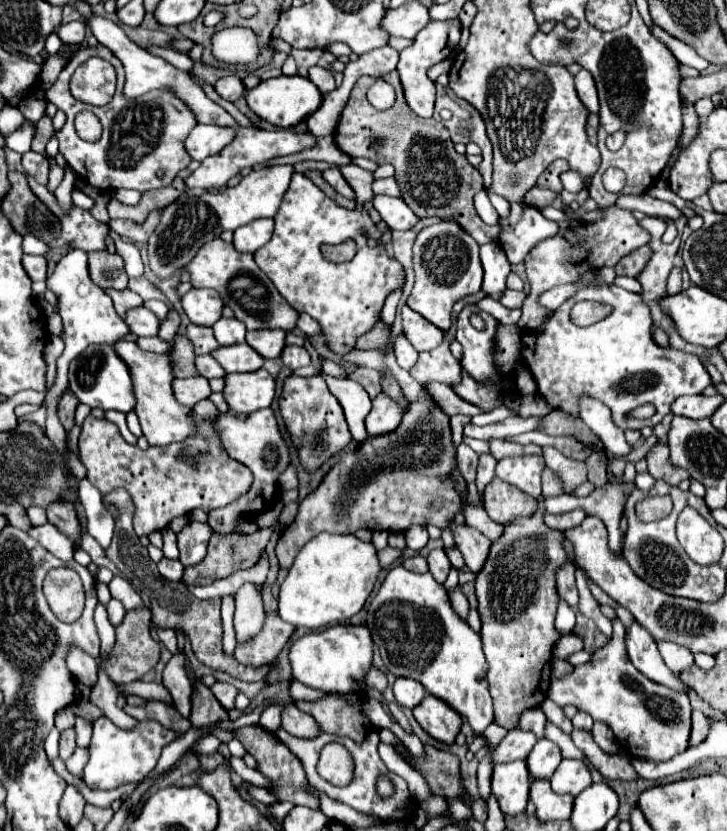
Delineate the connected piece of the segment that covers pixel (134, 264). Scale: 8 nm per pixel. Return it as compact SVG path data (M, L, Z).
M112 229L108 234L115 241L118 254L123 258L125 271L130 278L138 278L144 274L144 264L138 248L133 243L123 241Z

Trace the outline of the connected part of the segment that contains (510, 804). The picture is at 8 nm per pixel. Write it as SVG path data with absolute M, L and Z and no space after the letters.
M524 760L498 764L492 772L492 794L502 814L522 814L528 804L530 776Z

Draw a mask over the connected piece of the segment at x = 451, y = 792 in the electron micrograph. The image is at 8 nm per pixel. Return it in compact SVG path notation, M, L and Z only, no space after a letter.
M426 746L426 758L414 756L412 764L418 766L420 774L426 778L430 790L436 796L454 798L456 794L462 794L460 772L458 772L460 762L454 754Z

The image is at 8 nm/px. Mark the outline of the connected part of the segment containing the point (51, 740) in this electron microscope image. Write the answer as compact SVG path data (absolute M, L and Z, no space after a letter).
M52 728L48 738L46 738L46 754L48 754L50 760L58 758L58 740L60 740L58 736L60 736L60 732L56 728Z

